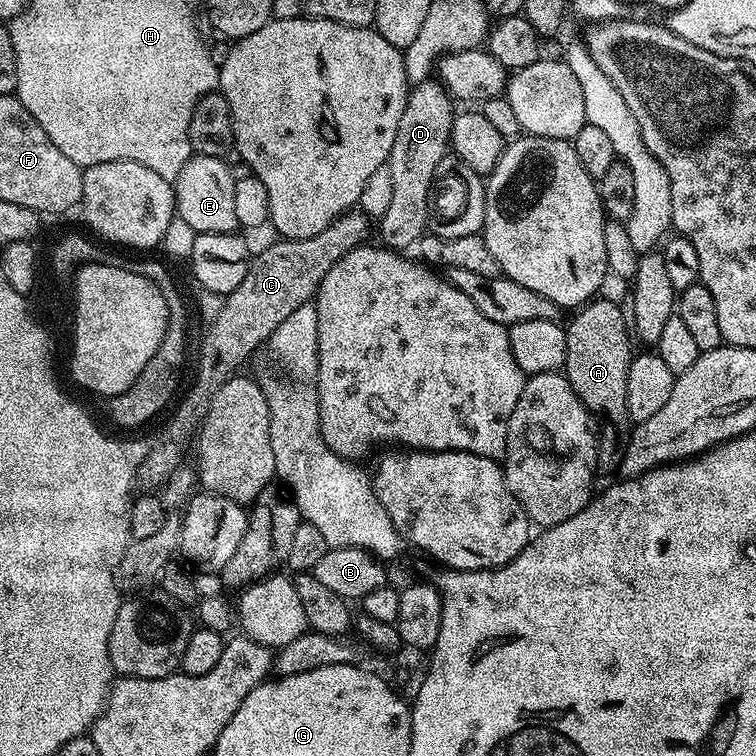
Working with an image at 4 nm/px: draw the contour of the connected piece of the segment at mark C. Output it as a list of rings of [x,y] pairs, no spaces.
[[[349,210],[337,218],[332,225],[312,238],[300,239],[277,239],[276,243],[266,247],[257,257],[249,261],[245,278],[241,285],[225,297],[220,311],[209,321],[209,326],[202,346],[200,348],[200,360],[196,378],[190,388],[188,396],[190,402],[186,410],[187,414],[193,416],[196,422],[201,421],[208,413],[208,406],[213,400],[214,394],[218,392],[229,376],[235,375],[239,368],[261,344],[265,345],[274,330],[278,328],[295,310],[305,307],[320,288],[321,280],[329,273],[345,254],[350,250],[361,247],[367,240],[368,216],[361,210]]]

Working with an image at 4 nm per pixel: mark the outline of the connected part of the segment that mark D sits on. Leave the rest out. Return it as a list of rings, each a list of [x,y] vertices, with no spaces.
[[[429,78],[421,84],[411,85],[406,102],[406,110],[402,110],[402,118],[398,121],[398,134],[394,134],[394,146],[388,155],[386,173],[388,172],[388,205],[380,216],[380,236],[383,247],[393,250],[411,249],[428,228],[428,197],[432,195],[434,174],[438,170],[438,162],[450,152],[450,133],[454,115],[454,101],[435,79]]]

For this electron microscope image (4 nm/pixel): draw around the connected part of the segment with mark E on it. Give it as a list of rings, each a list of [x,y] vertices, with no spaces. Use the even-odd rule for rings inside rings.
[[[193,155],[191,160],[182,166],[182,170],[176,175],[174,187],[176,187],[176,212],[179,219],[185,220],[188,225],[198,232],[236,232],[240,228],[238,217],[234,214],[234,186],[237,177],[232,176],[230,169],[224,165],[221,157]]]

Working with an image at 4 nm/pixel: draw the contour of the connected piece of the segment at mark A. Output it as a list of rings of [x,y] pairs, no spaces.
[[[593,299],[583,305],[573,315],[577,316],[567,321],[566,362],[562,374],[589,413],[601,412],[618,431],[627,433],[630,421],[626,406],[626,374],[630,374],[630,361],[634,355],[633,337],[630,335],[625,309],[623,312],[614,301],[600,299]]]

